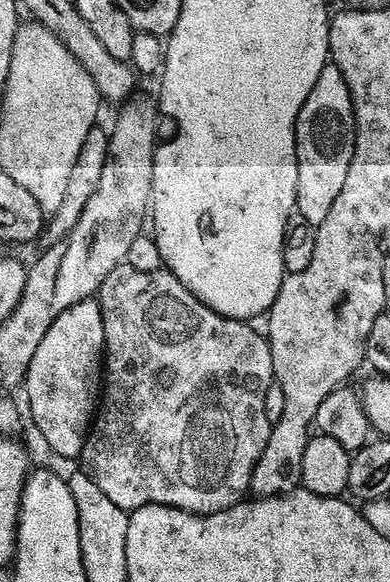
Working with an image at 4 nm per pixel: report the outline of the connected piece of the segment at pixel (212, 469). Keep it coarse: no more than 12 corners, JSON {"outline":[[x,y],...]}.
{"outline":[[177,277],[102,280],[86,474],[219,517],[271,441],[271,344]]}

